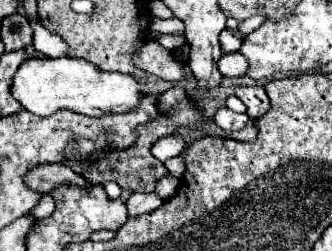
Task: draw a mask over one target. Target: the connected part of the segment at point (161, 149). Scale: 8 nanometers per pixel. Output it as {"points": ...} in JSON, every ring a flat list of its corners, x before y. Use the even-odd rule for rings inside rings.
{"points":[[170,134,170,136,162,136,154,146,152,146,152,154,160,160,166,162,174,156,180,156,184,150,184,138,180,134]]}

